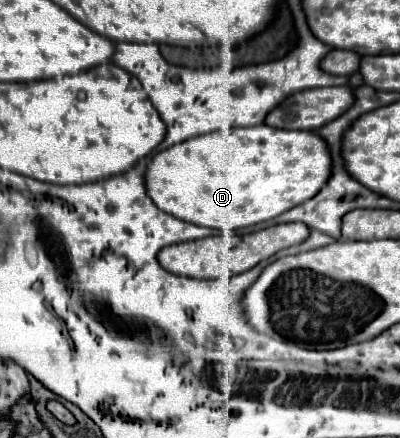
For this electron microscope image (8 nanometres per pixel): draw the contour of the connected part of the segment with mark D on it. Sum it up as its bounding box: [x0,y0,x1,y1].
[146,124,332,230]

